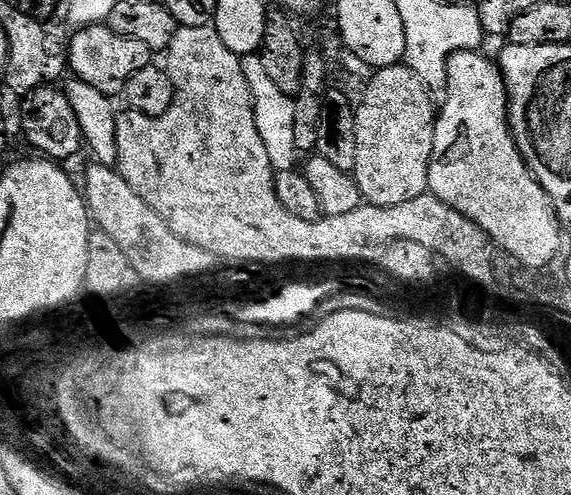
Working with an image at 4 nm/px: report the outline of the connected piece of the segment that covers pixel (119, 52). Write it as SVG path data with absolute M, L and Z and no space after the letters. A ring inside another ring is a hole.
M106 23L88 24L76 32L79 33L70 37L65 49L70 75L101 92L114 94L118 88L120 91L126 85L127 79L137 74L137 70L152 67L153 53L149 46L145 46L145 42L137 42L137 38L117 34Z

